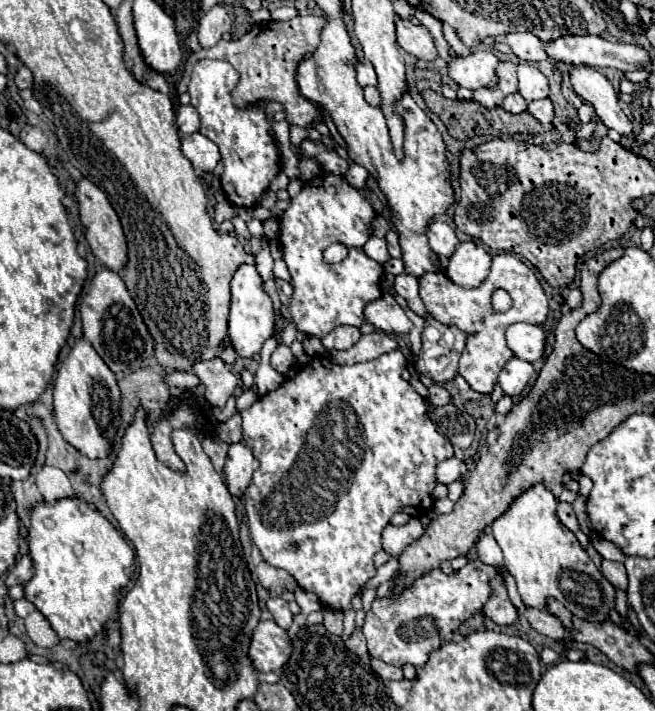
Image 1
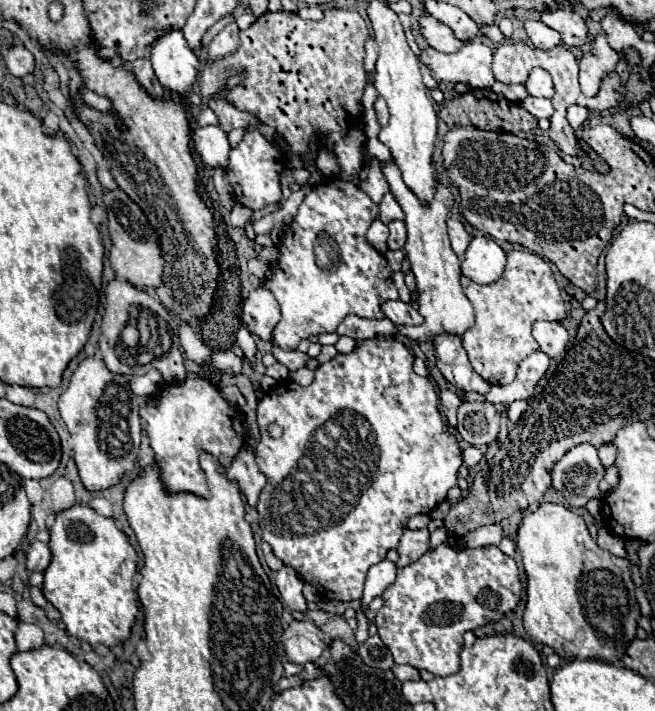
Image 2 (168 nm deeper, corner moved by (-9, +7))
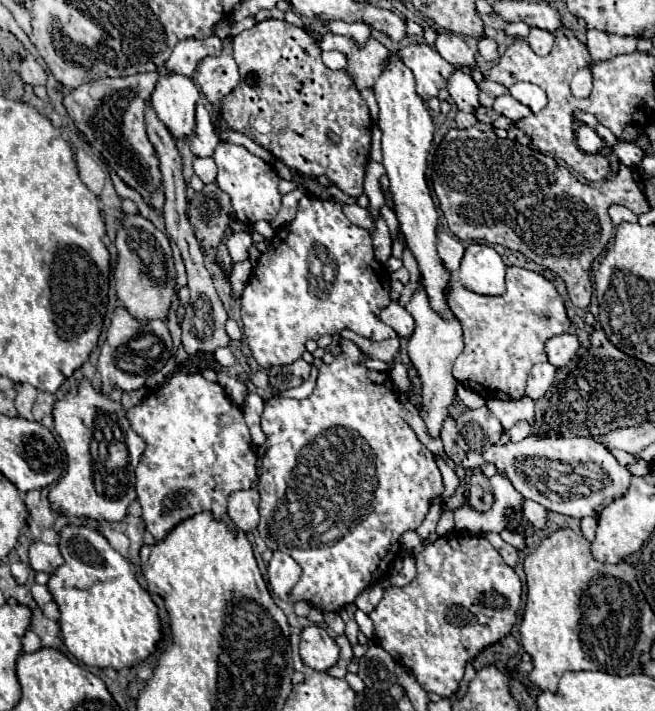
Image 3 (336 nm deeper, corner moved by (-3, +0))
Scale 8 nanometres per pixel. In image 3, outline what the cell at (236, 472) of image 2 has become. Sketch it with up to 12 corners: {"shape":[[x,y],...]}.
{"shape":[[235,491],[229,517],[237,531],[249,533],[259,523],[259,493]]}

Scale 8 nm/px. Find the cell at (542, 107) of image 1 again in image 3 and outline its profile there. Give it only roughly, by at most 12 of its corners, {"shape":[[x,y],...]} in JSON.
{"shape":[[511,95],[495,99],[493,109],[507,119],[531,115],[531,109],[521,105]]}

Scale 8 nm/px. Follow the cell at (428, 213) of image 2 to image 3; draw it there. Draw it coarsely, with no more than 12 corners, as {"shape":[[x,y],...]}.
{"shape":[[423,285],[407,311],[417,323],[409,359],[417,369],[427,433],[437,439],[463,351],[457,319],[443,321]]}

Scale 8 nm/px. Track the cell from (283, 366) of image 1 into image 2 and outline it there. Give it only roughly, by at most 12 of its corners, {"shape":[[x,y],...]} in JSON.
{"shape":[[273,346],[273,356],[289,370],[305,366],[309,356]]}

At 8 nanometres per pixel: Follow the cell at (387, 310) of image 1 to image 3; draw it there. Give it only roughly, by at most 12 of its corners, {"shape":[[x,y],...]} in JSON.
{"shape":[[399,301],[381,311],[381,321],[411,337],[415,321]]}

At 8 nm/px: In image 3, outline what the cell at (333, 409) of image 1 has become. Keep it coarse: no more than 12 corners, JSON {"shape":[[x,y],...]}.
{"shape":[[355,343],[261,415],[257,531],[341,611],[443,493]]}

